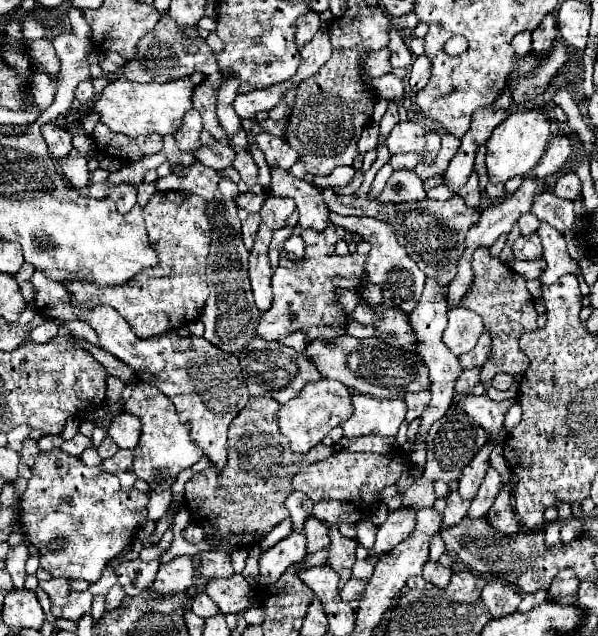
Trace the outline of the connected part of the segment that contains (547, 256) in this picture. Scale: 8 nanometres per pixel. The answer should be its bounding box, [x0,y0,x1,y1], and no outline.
[537,223,581,285]

